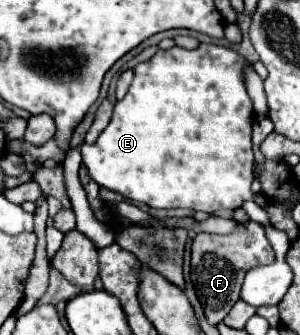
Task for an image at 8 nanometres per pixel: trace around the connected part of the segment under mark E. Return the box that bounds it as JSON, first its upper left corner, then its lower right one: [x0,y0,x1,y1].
[82,44,266,212]

